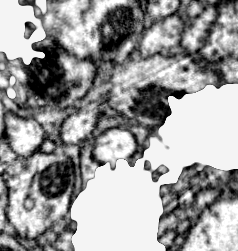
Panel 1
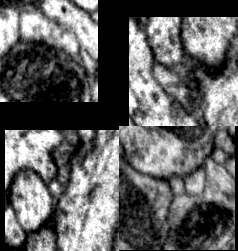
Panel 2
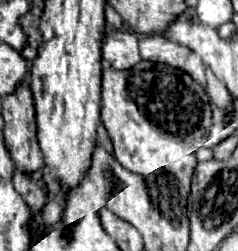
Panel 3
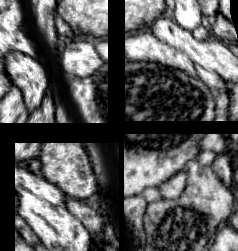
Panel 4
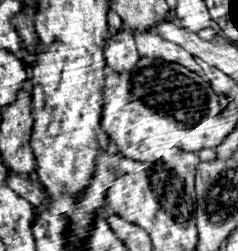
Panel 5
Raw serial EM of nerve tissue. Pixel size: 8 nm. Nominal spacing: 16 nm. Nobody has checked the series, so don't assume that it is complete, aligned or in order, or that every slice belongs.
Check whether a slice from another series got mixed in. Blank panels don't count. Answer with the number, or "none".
1

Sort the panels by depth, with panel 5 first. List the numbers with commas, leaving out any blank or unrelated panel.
5, 3, 4, 2

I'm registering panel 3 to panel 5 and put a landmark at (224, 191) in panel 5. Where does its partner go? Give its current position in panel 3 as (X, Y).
(219, 194)

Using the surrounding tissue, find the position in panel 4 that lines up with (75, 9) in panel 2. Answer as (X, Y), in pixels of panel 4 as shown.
(179, 29)

